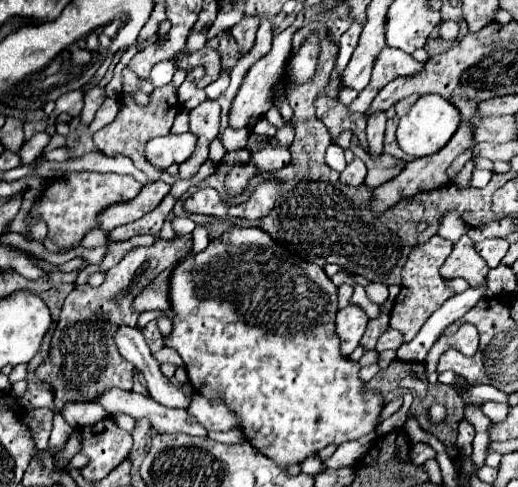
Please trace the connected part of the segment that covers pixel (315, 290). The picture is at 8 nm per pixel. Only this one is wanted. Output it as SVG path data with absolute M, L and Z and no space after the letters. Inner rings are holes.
M233 227L221 239L211 241L203 253L197 253L197 255L189 253L187 259L177 265L175 273L171 275L169 299L171 299L171 305L175 311L175 319L173 319L173 333L165 339L165 345L173 347L181 355L193 389L197 393L205 395L207 399L221 399L233 413L237 413L241 419L245 437L251 441L251 445L257 451L261 451L263 455L267 455L269 459L273 459L279 467L287 469L291 463L301 463L305 457L315 455L317 451L321 451L327 445L341 445L345 441L351 441L351 439L357 439L357 437L363 437L363 435L375 431L377 419L379 419L381 409L383 409L381 395L377 395L373 391L365 393L363 381L357 375L361 365L349 361L347 357L343 357L339 353L339 337L335 335L337 289L319 265L307 263L307 261L299 259L297 255L289 253L283 245L277 245L265 231L261 231L257 227L247 227L247 229ZM263 255L285 255L285 259L265 261Z

